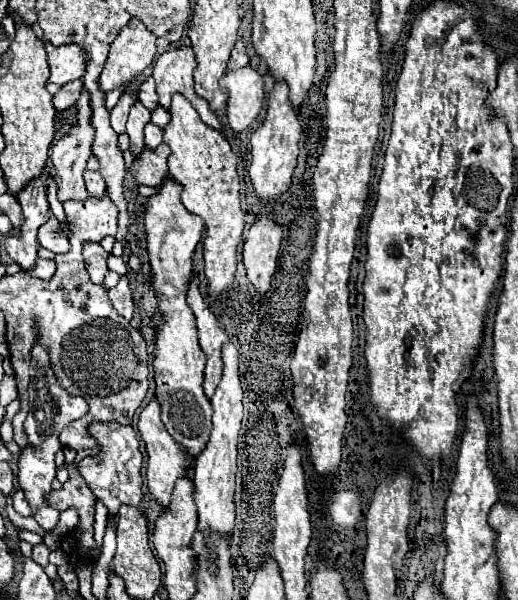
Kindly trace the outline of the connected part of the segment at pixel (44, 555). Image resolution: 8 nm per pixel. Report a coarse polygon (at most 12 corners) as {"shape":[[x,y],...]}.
{"shape":[[44,543],[36,545],[32,559],[42,567],[48,565],[48,549]]}

